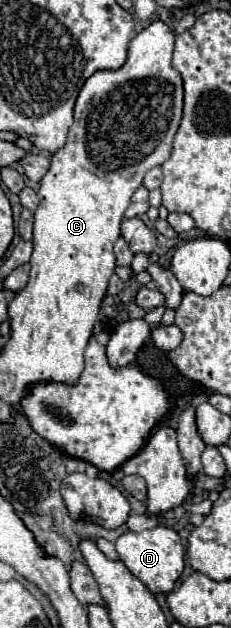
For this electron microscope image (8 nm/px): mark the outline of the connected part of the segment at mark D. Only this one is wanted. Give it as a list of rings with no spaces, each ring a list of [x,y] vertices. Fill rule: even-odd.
[[[156,525],[142,533],[126,531],[116,539],[114,545],[120,555],[120,561],[124,561],[130,573],[136,575],[148,587],[148,591],[156,595],[156,593],[170,593],[176,587],[176,581],[184,571],[184,545],[174,529]]]

